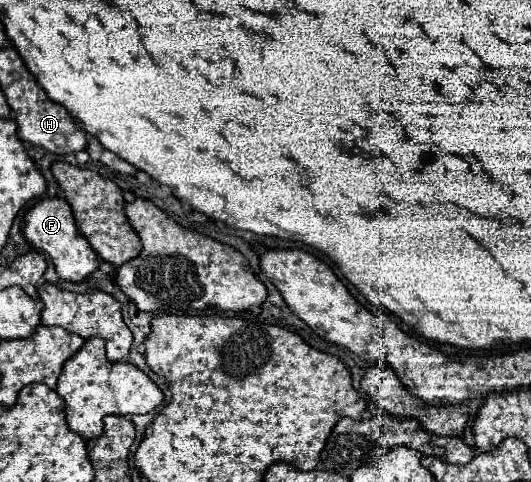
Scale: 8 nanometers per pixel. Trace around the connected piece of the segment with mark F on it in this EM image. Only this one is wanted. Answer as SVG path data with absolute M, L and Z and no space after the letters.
M45 198L45 200L37 202L25 214L25 224L21 228L21 234L25 236L25 240L35 250L47 254L53 260L55 270L57 270L57 274L63 280L79 282L79 280L89 276L99 266L99 256L93 252L89 242L83 238L79 228L75 226L75 218L73 218L71 206L65 200L61 200L61 198Z

